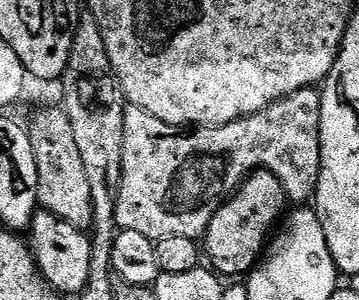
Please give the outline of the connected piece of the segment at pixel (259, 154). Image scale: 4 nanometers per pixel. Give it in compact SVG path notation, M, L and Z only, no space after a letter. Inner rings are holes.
M308 88L289 94L251 116L222 126L172 126L143 108L126 105L121 187L117 190L117 225L121 230L140 232L154 240L163 236L204 239L205 229L215 212L254 170L270 170L281 181L290 203L305 204L308 198L310 201L316 195L321 171L320 89Z

